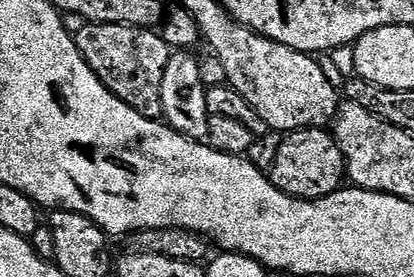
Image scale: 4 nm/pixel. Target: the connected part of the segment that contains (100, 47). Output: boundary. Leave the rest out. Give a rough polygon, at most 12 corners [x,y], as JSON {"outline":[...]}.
{"outline":[[86,24],[77,46],[102,84],[163,115],[170,46],[156,29]]}

